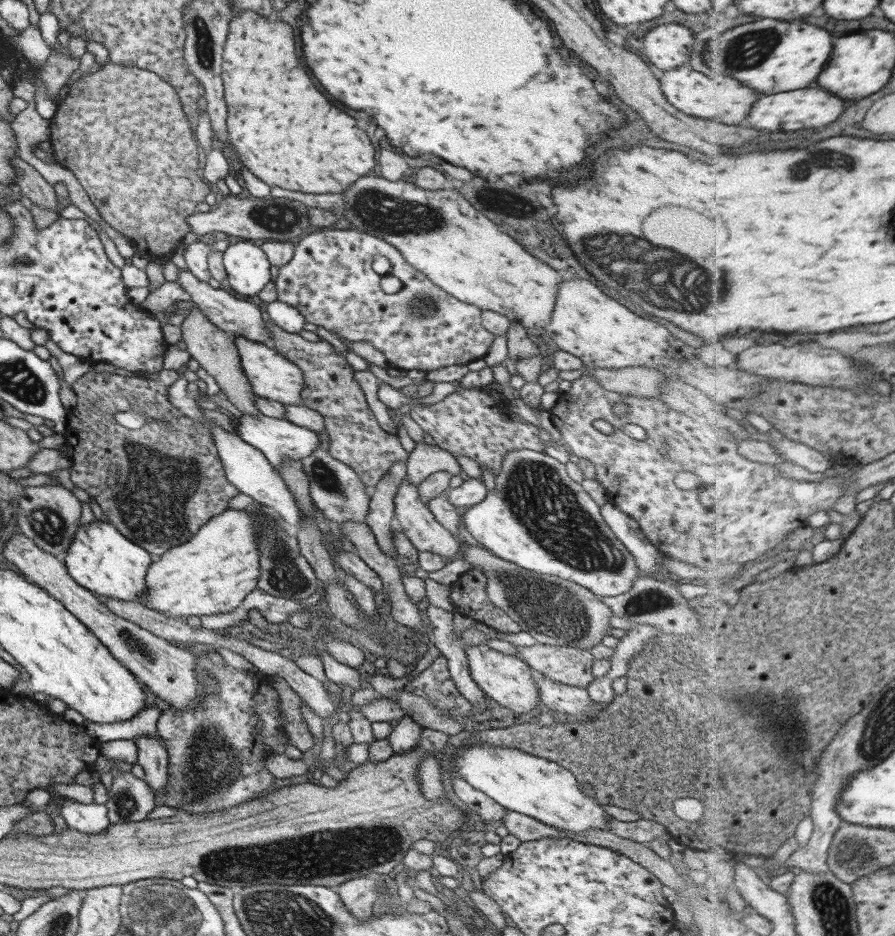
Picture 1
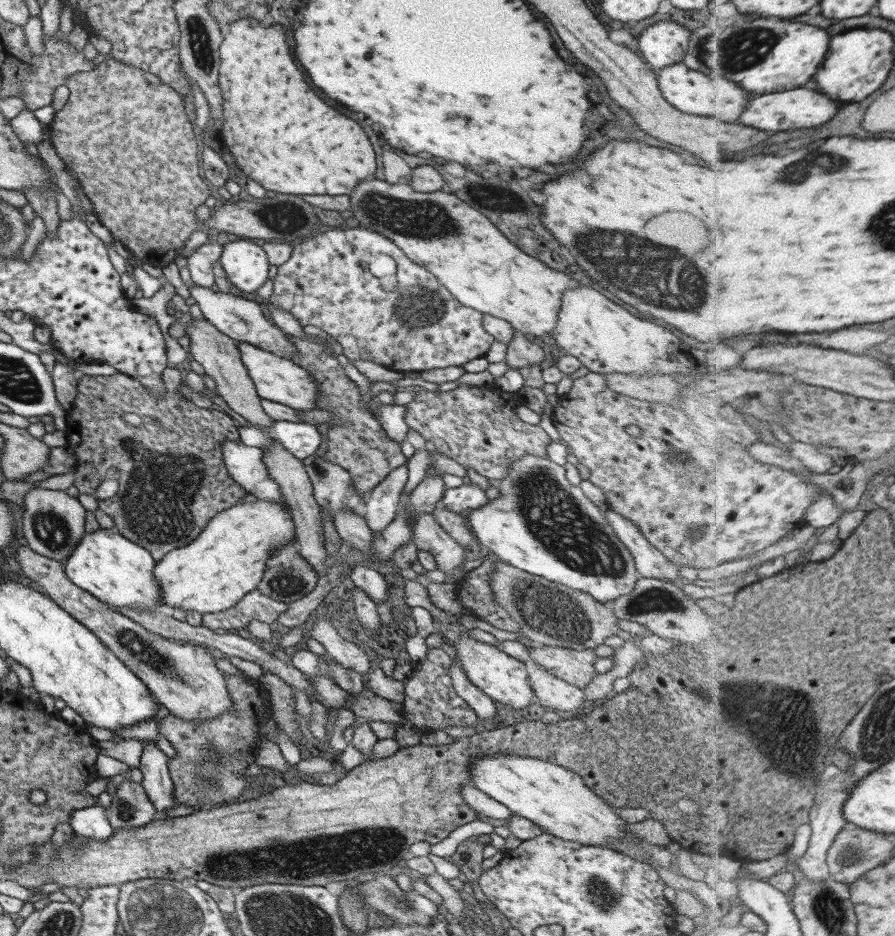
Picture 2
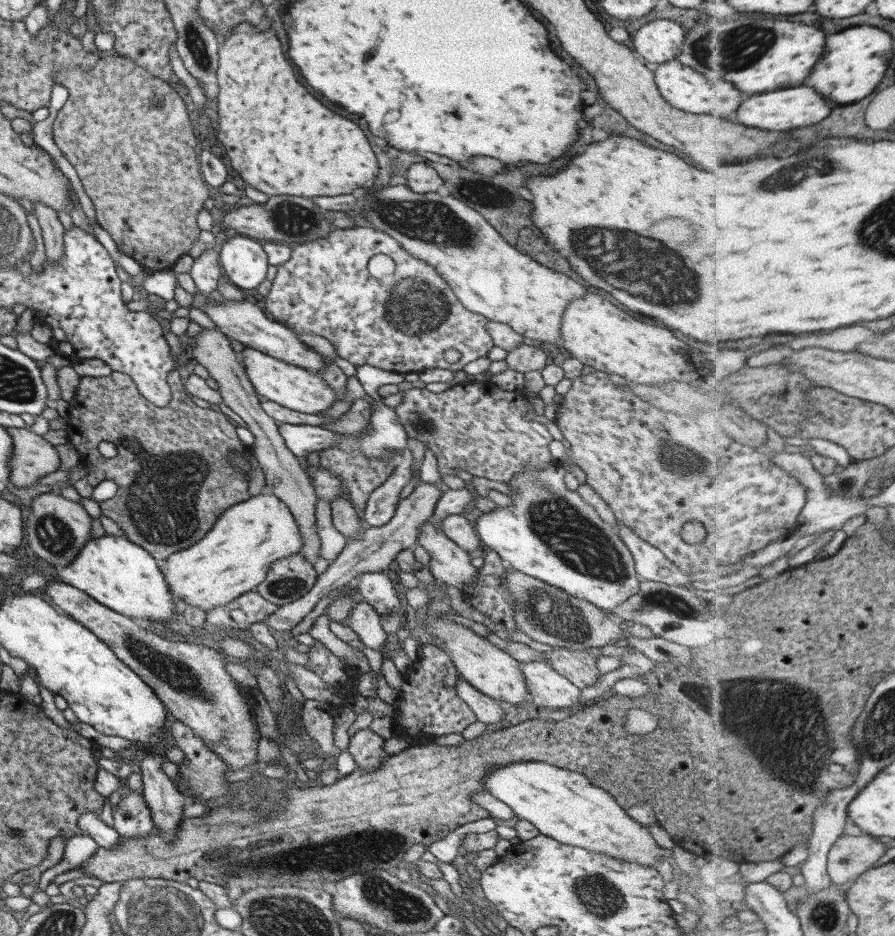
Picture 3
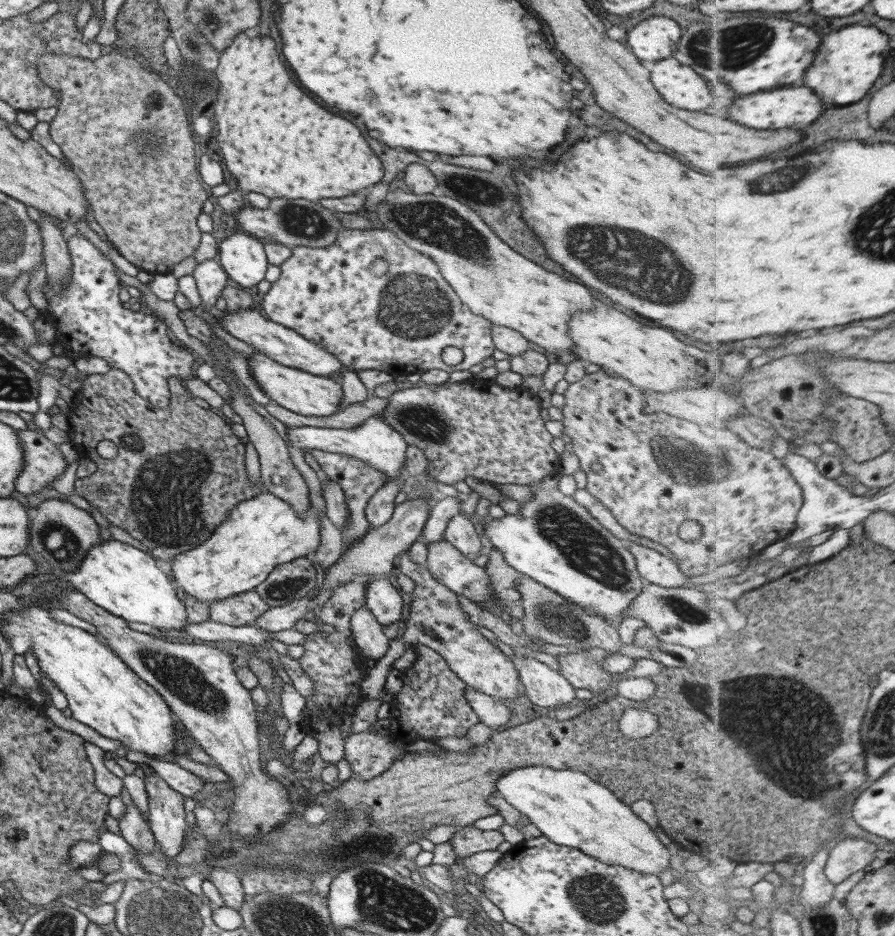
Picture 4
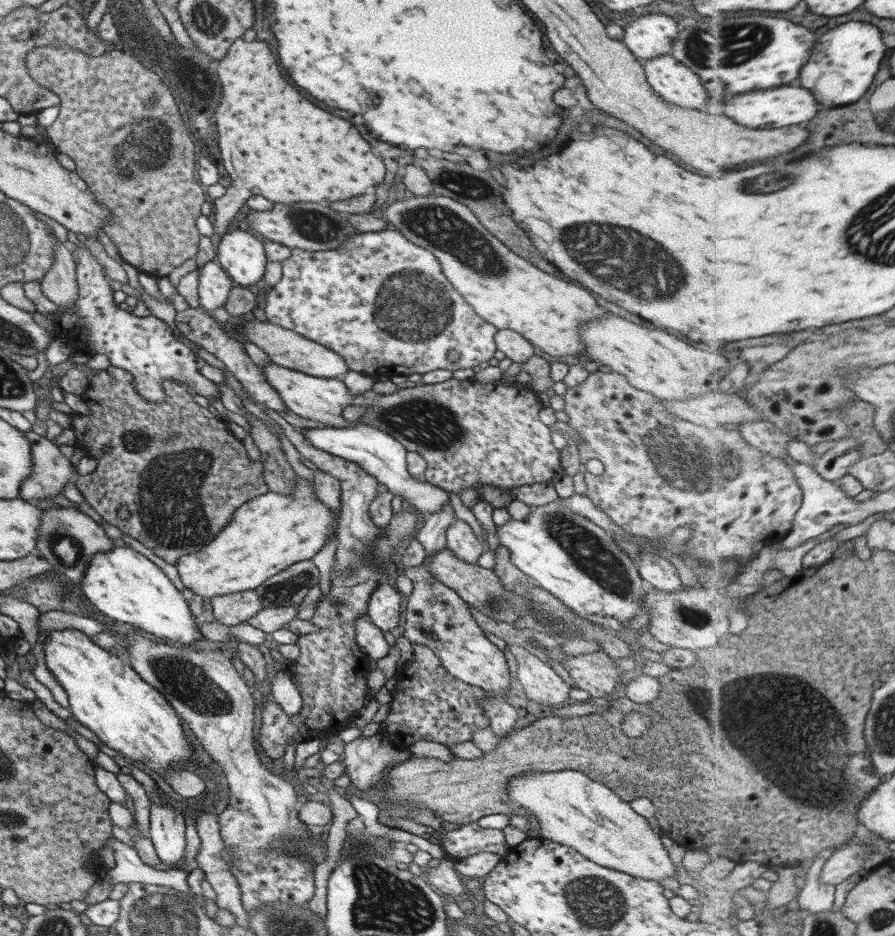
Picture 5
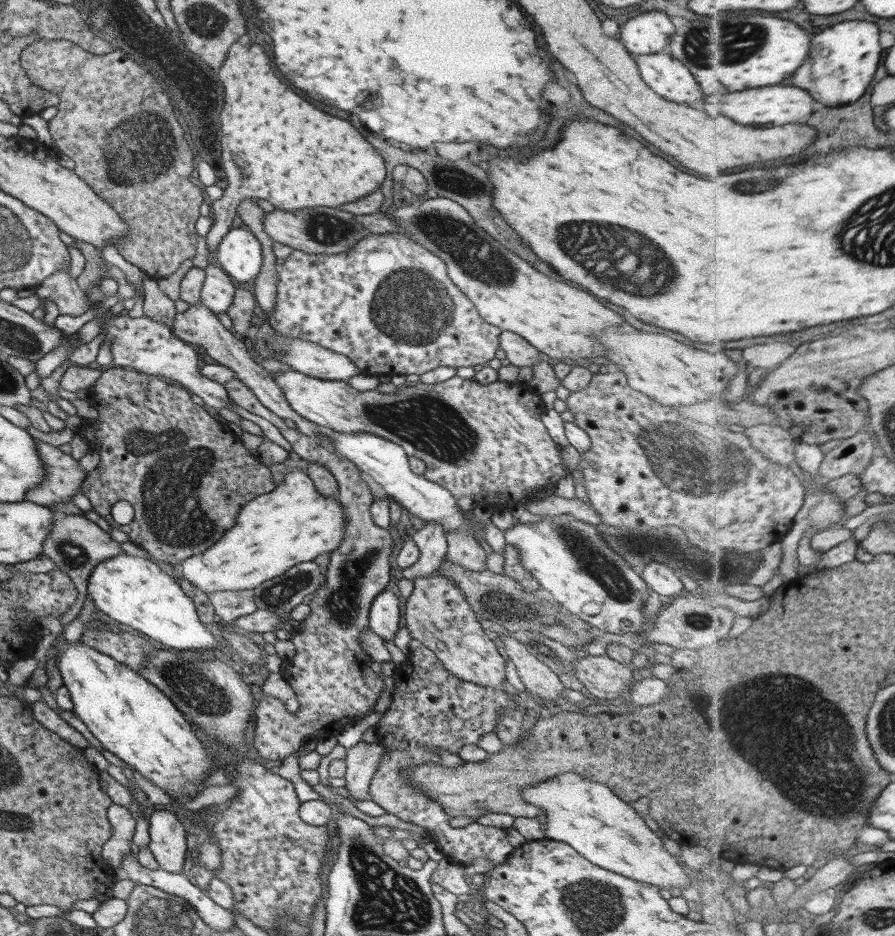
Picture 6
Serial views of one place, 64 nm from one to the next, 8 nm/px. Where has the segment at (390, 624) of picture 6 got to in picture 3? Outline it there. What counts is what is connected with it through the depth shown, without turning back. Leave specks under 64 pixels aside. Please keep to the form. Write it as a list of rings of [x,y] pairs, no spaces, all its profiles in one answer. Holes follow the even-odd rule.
[[[367,572],[359,574],[354,581],[354,588],[361,599],[370,604],[381,616],[400,611],[400,600],[392,582],[382,572]]]

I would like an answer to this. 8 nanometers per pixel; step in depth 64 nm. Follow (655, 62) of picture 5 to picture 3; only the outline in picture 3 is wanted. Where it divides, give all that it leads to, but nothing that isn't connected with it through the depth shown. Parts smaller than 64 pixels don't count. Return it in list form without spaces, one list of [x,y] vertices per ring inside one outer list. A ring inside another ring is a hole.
[[[678,60],[663,62],[652,66],[655,74],[657,89],[661,92],[662,98],[670,102],[674,108],[692,112],[692,114],[714,114],[714,116],[734,116],[740,106],[748,100],[748,96],[736,88],[736,84],[726,80],[706,80],[702,74],[692,70],[690,66],[680,64]]]

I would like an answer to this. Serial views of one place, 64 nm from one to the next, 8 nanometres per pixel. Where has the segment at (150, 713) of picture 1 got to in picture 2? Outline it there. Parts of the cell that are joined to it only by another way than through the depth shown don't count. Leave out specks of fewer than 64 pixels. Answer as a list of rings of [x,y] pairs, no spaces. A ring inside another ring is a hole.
[[[152,716],[142,722],[137,722],[126,726],[127,728],[113,732],[108,729],[98,728],[98,726],[87,725],[86,732],[97,742],[111,741],[114,736],[120,736],[125,739],[133,739],[140,742],[154,741],[169,759],[176,756],[176,750],[164,736],[160,734],[158,721]]]

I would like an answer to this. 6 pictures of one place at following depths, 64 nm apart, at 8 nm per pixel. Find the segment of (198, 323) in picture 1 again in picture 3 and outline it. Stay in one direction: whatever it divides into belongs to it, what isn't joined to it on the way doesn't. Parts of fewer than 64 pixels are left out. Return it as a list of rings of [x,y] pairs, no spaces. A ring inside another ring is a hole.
[[[204,327],[193,338],[196,343],[196,347],[193,348],[193,356],[197,364],[206,367],[209,376],[217,382],[217,390],[221,394],[224,404],[236,412],[246,422],[248,430],[251,430],[254,434],[255,443],[252,448],[266,478],[266,490],[288,506],[296,520],[298,529],[300,529],[302,541],[304,541],[300,553],[314,564],[321,556],[321,545],[318,528],[316,528],[317,497],[315,496],[313,484],[310,482],[310,477],[300,466],[296,456],[285,445],[284,438],[279,433],[279,427],[276,425],[274,418],[268,416],[261,407],[262,402],[259,401],[259,396],[247,377],[247,370],[242,363],[240,354],[232,349],[228,337],[219,330],[210,330]]]

